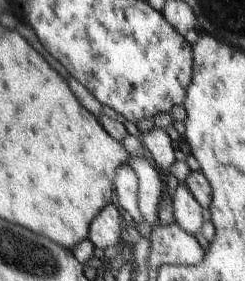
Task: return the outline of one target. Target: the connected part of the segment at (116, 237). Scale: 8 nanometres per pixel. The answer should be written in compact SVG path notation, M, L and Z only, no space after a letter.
M112 203L107 204L91 221L88 238L95 247L105 249L121 239L122 213Z

